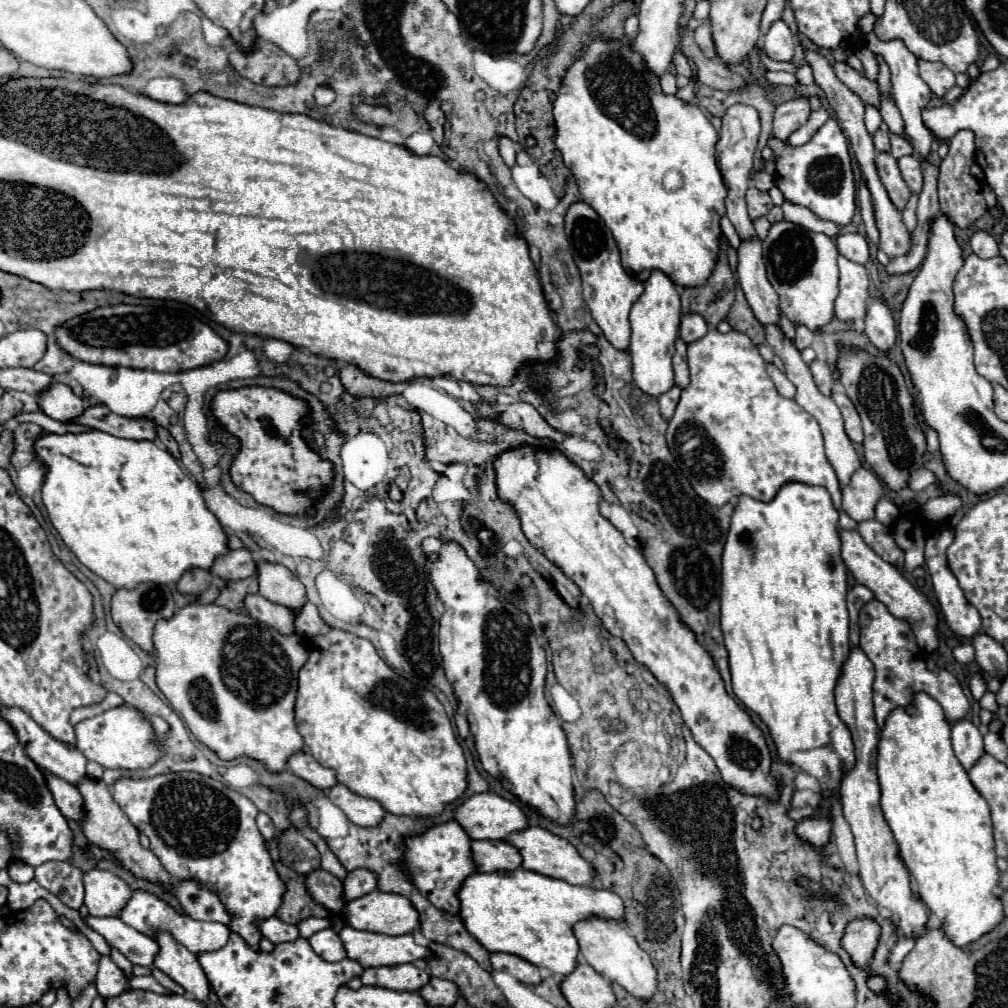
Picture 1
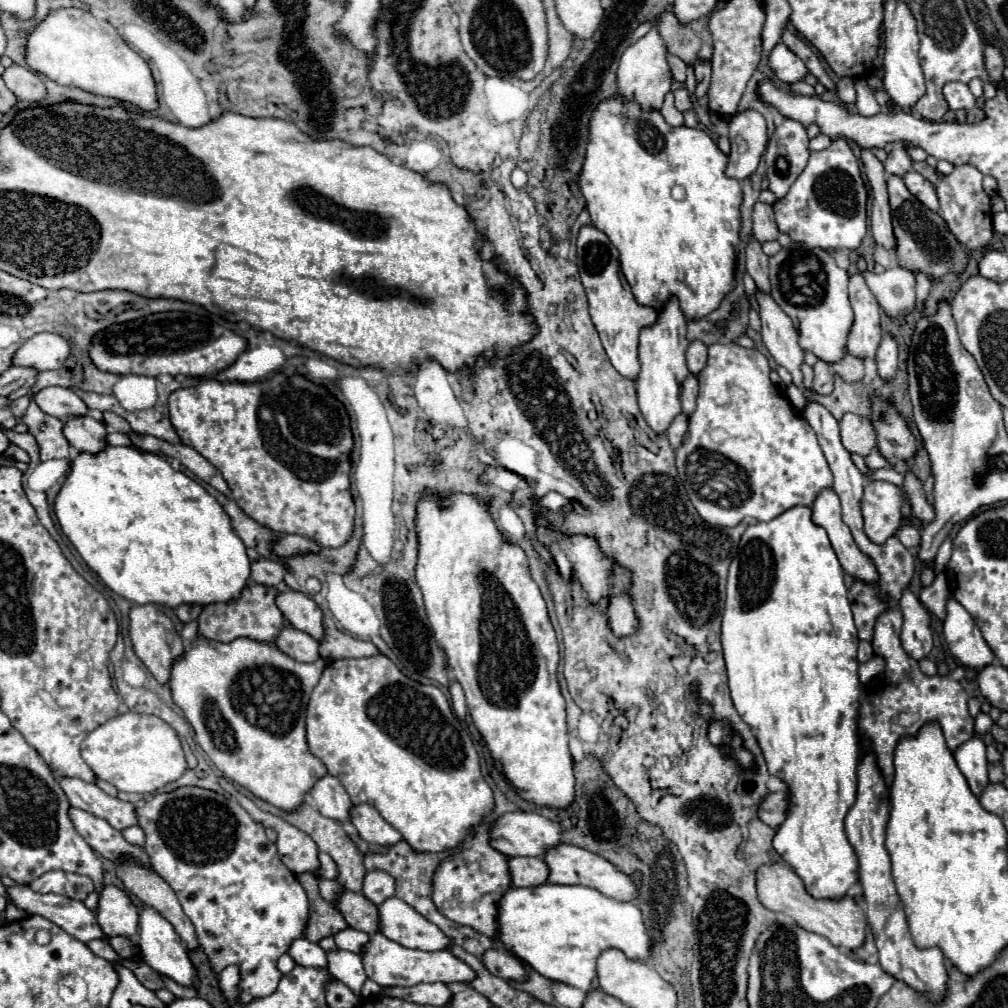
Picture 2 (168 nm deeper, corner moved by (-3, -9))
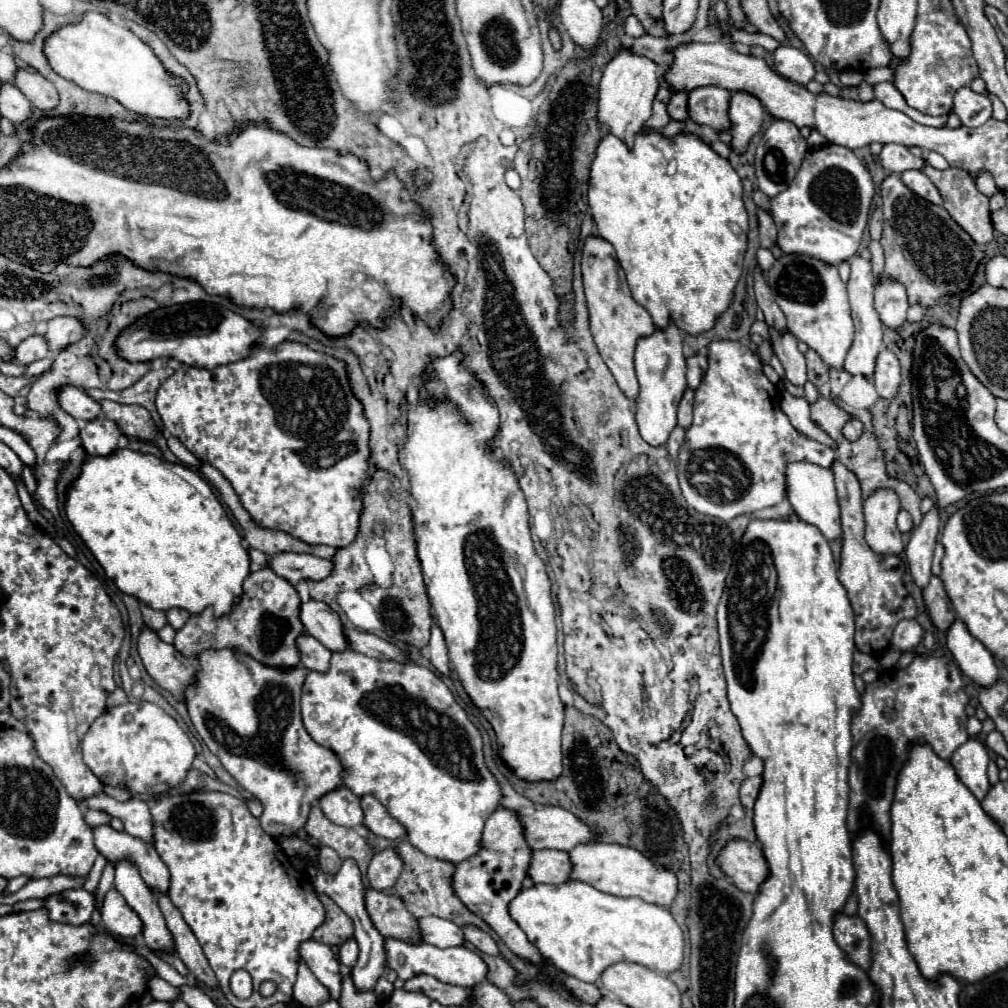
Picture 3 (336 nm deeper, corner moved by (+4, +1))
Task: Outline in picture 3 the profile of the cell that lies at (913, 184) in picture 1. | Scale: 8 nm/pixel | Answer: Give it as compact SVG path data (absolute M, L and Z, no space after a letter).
M907 170L901 174L901 180L907 188L911 188L917 196L933 202L933 204L941 204L941 194L935 188L935 184L919 170Z

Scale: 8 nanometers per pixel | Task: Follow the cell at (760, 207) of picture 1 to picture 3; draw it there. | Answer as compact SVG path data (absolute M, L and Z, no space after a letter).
M759 210L759 238L761 238L761 246L763 248L773 248L775 242L777 242L777 228L775 228L775 222L771 218L769 212L765 210Z

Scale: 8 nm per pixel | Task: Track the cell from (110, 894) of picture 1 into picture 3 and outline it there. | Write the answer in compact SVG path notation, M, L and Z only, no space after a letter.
M111 888L103 900L101 920L105 930L113 932L119 938L135 938L143 928L143 922L137 912L129 908L125 898L115 888Z

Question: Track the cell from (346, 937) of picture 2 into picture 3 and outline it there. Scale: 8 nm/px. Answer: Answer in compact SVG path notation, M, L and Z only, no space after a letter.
M353 938L341 946L339 960L341 960L341 964L347 964L347 966L353 966L357 962L357 942Z

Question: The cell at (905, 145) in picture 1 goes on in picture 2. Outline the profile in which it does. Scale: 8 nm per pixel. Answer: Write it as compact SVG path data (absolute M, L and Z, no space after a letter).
M912 162L912 170L920 172L926 180L930 180L936 186L936 192L940 198L940 216L944 218L948 230L956 236L956 240L970 250L988 246L994 232L992 232L990 198L982 190L982 172L972 164L960 164L954 168L952 174L940 180L934 168L930 168L926 162Z

